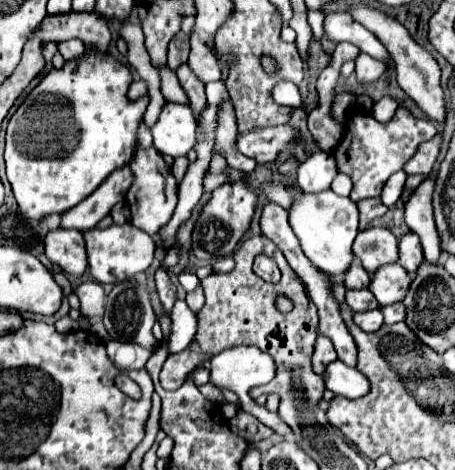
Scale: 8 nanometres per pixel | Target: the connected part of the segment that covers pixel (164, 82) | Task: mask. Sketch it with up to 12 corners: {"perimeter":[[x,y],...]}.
{"perimeter":[[168,65],[160,71],[164,99],[190,105],[176,73]]}

